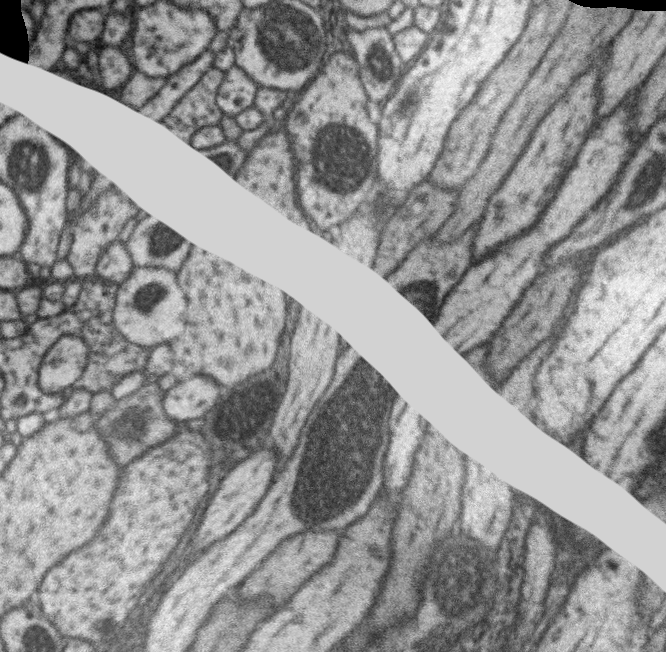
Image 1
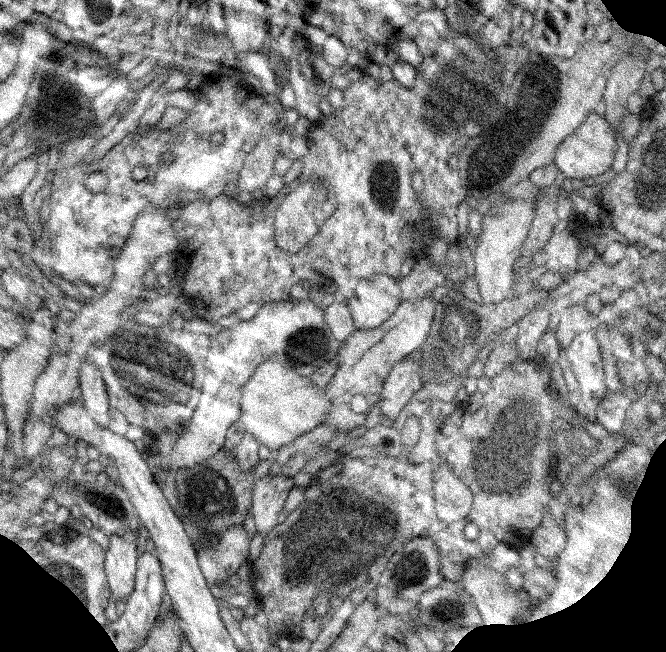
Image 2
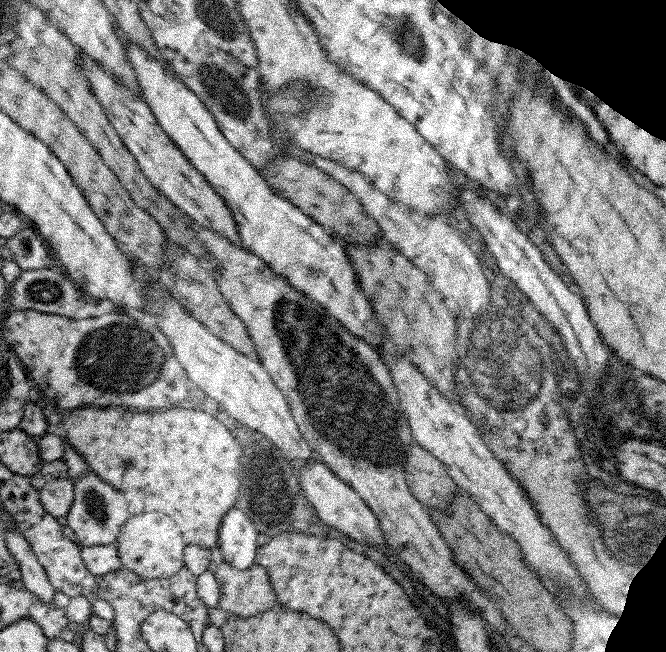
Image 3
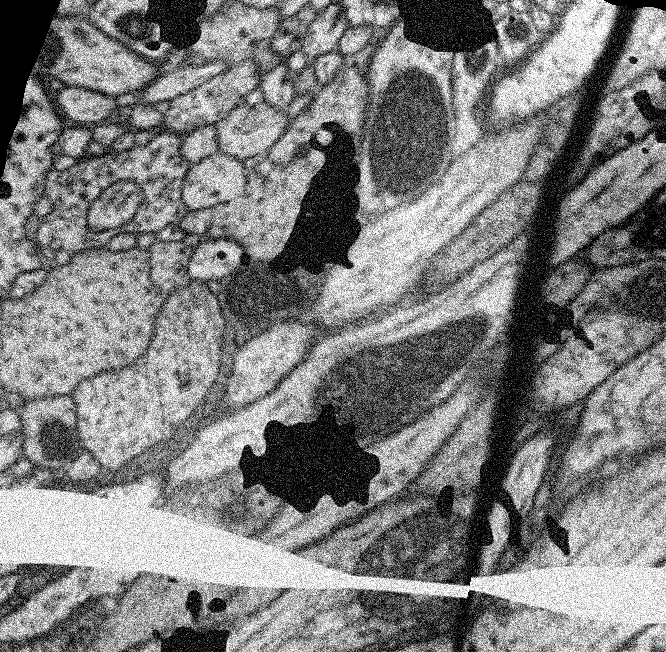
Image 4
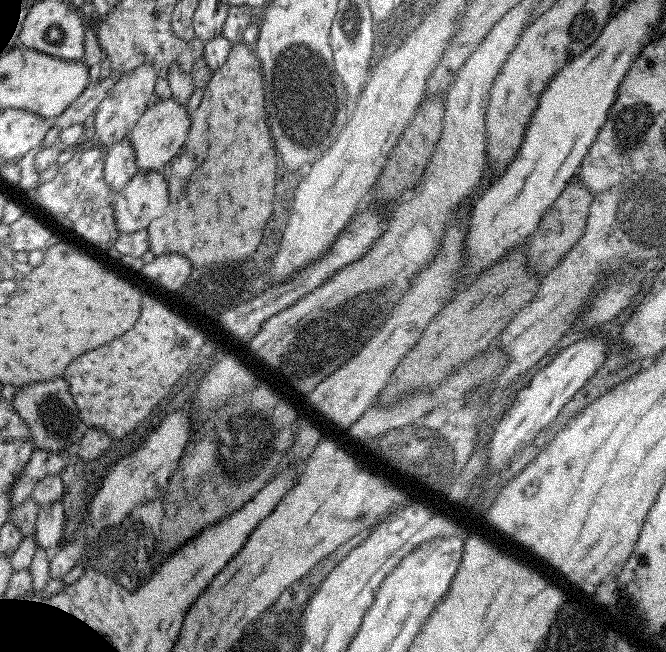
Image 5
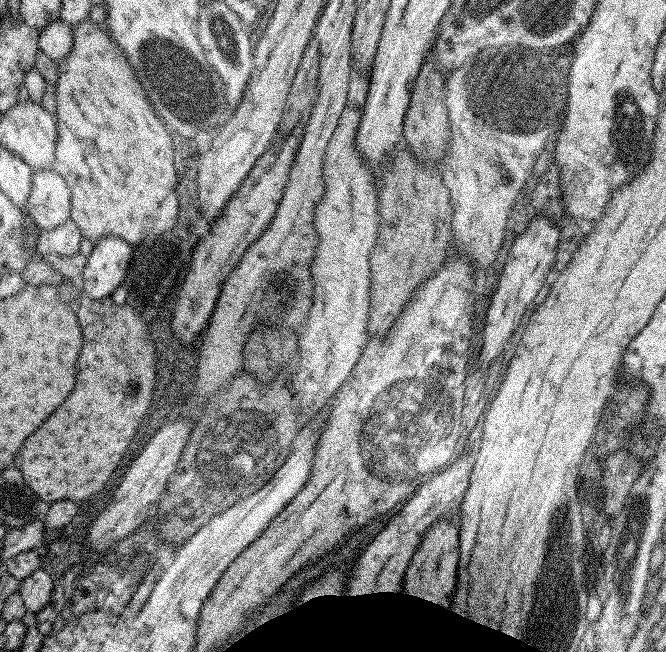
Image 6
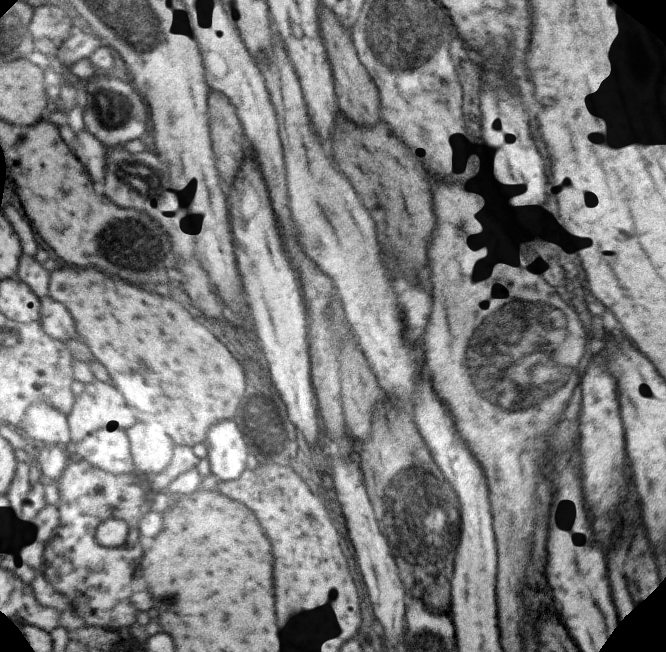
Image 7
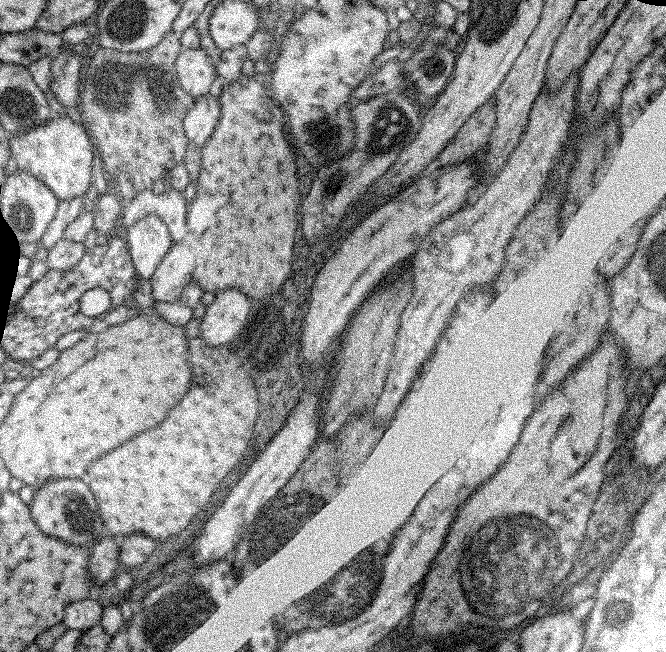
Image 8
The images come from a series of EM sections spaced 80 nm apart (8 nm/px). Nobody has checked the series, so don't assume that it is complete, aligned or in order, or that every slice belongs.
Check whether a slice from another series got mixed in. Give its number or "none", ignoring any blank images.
2

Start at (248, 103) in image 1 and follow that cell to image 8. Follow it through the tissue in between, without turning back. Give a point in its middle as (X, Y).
(197, 71)

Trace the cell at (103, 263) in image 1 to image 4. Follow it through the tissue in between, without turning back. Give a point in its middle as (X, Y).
(201, 145)

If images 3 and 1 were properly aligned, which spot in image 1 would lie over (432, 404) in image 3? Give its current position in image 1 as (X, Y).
(386, 525)

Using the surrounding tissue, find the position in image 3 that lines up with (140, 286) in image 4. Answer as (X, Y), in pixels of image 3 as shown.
(258, 619)

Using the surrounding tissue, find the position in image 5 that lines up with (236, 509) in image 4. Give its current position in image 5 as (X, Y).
(247, 446)

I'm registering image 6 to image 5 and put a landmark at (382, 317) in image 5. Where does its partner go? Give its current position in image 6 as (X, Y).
(321, 264)

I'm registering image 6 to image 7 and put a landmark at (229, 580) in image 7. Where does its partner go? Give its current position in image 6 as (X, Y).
(16, 383)

